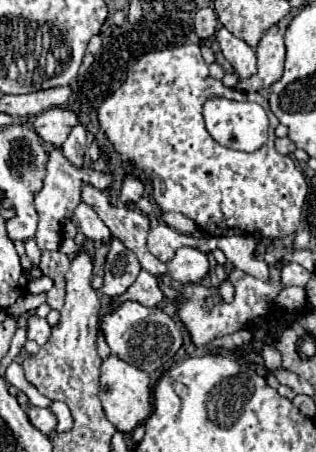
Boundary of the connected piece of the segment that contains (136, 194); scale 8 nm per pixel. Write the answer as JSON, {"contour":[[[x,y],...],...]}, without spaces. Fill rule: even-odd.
{"contour":[[[125,174],[119,198],[123,202],[127,202],[127,204],[133,204],[133,202],[137,202],[143,196],[143,190],[145,190],[145,186],[143,186],[143,182],[139,178],[135,178],[131,174]]]}

